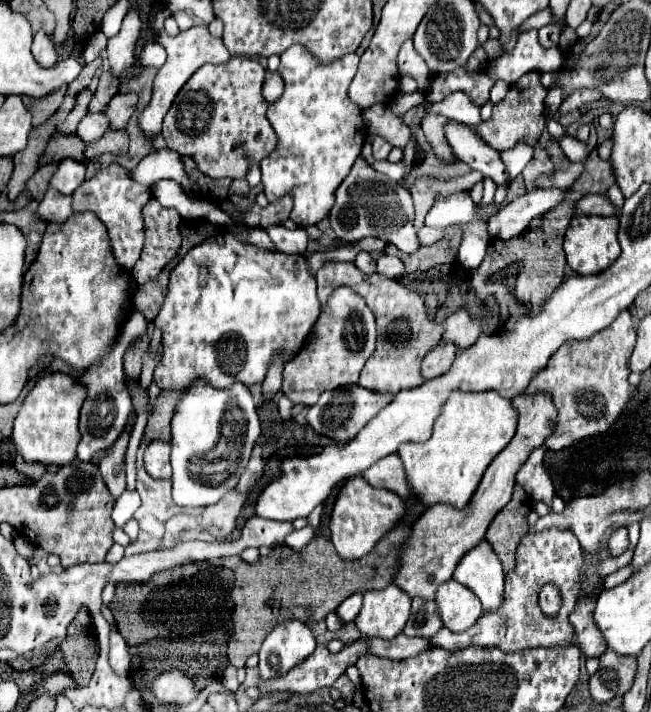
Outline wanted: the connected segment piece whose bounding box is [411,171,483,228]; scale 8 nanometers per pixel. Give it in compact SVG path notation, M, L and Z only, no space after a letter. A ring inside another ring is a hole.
M469 171L457 179L437 179L433 175L417 175L411 195L413 195L413 205L415 209L414 224L419 223L422 228L424 217L433 205L435 195L449 195L449 193L459 193L465 189L471 189L477 181L481 181L483 175L477 171Z

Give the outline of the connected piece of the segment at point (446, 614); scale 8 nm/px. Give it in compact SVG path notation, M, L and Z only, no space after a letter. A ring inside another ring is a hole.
M455 579L445 581L437 589L435 603L439 607L443 625L453 633L461 633L473 627L481 617L481 601L477 599L477 595Z

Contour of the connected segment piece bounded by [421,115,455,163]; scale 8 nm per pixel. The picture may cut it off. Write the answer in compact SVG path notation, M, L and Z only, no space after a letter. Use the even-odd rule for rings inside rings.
M427 115L425 121L421 123L421 129L423 129L427 141L433 145L435 153L437 153L441 159L445 159L447 163L451 163L455 157L453 157L453 151L451 151L447 139L445 139L445 133L443 133L443 123L445 123L445 121L447 121L447 119L441 117L441 115Z

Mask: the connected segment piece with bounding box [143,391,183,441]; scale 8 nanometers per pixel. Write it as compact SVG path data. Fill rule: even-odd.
M161 391L157 397L157 403L149 415L147 427L145 427L145 439L147 441L171 441L171 419L173 419L173 409L177 409L177 401L181 401L183 393L181 391Z

